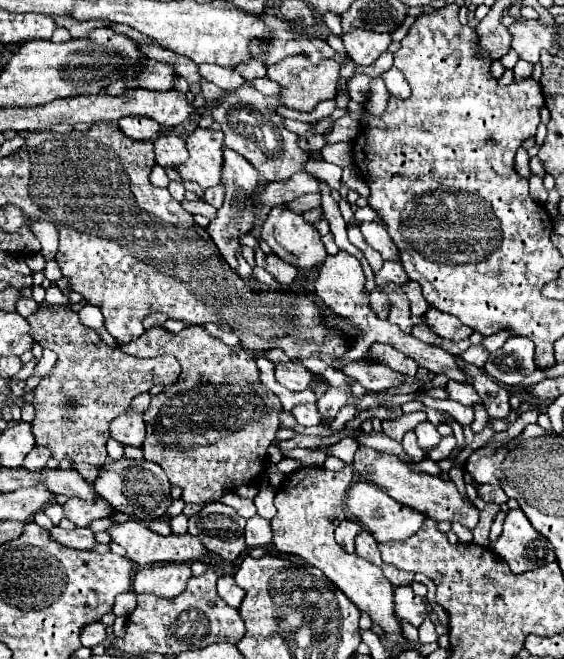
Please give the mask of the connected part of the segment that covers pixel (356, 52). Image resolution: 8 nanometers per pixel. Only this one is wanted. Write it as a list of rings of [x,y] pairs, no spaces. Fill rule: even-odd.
[[[364,28],[342,34],[340,38],[346,46],[348,56],[356,64],[372,64],[392,44],[390,34],[378,34],[378,32],[370,32],[370,30],[364,30]]]

